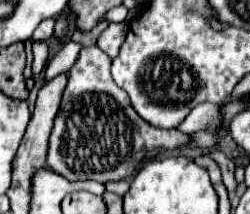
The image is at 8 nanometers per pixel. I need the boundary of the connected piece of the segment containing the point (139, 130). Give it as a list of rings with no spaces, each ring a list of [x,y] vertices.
[[[85,47],[79,53],[79,59],[75,61],[75,65],[69,71],[69,83],[67,89],[63,93],[63,101],[61,101],[61,121],[55,121],[51,139],[49,139],[49,155],[47,155],[47,165],[67,177],[69,181],[99,181],[99,183],[107,183],[107,181],[119,181],[119,179],[127,179],[133,171],[135,165],[145,157],[147,151],[153,151],[157,147],[165,147],[169,151],[175,149],[185,149],[187,145],[187,135],[177,131],[177,129],[159,129],[149,125],[147,121],[143,121],[135,109],[129,103],[129,97],[125,95],[125,91],[121,87],[115,85],[115,81],[111,79],[111,59],[97,47]]]

